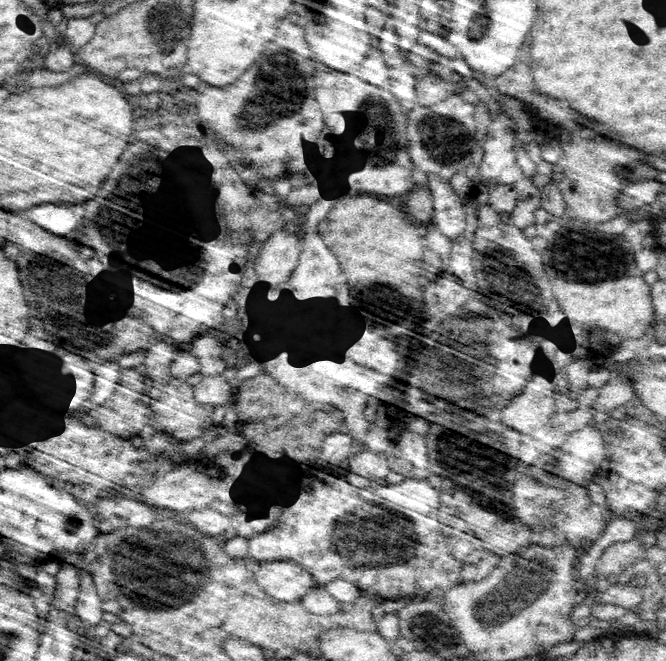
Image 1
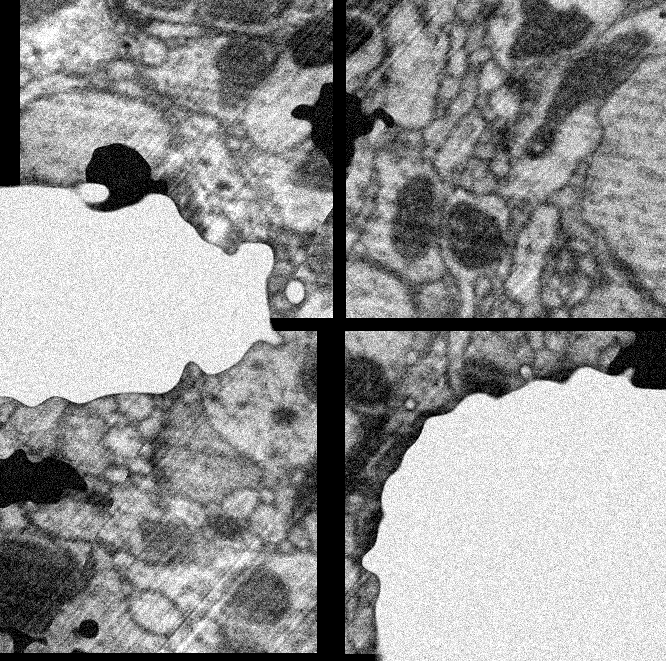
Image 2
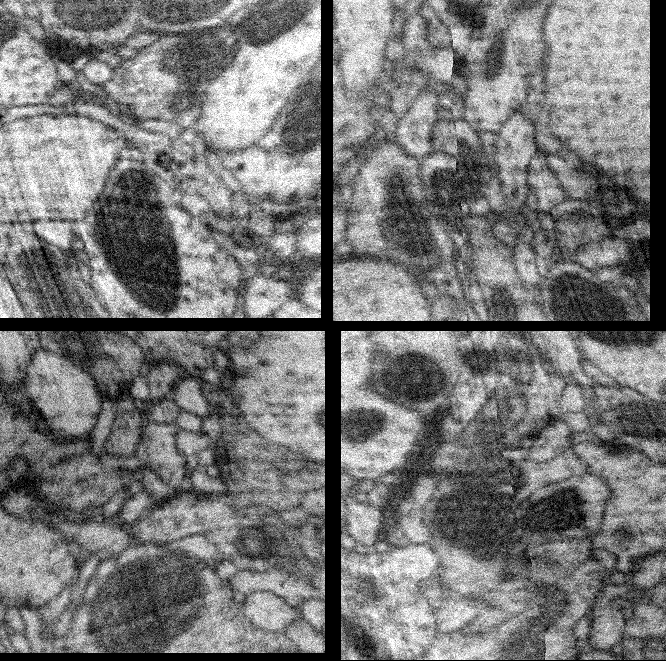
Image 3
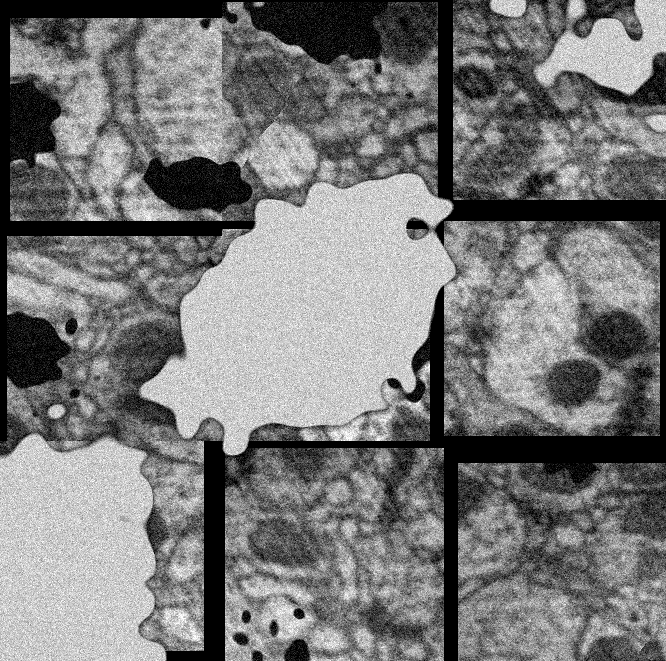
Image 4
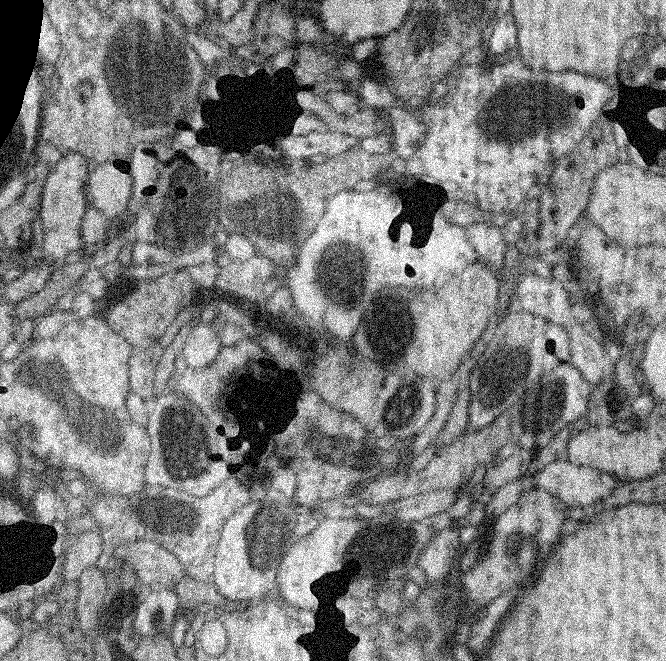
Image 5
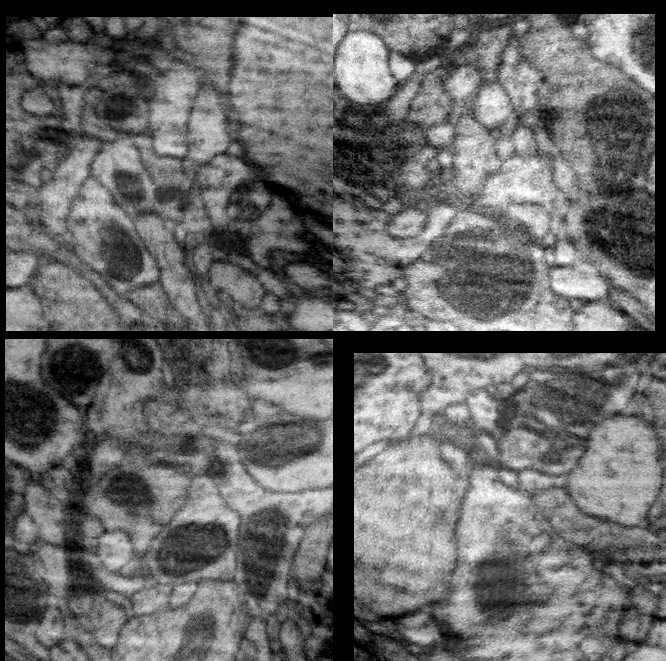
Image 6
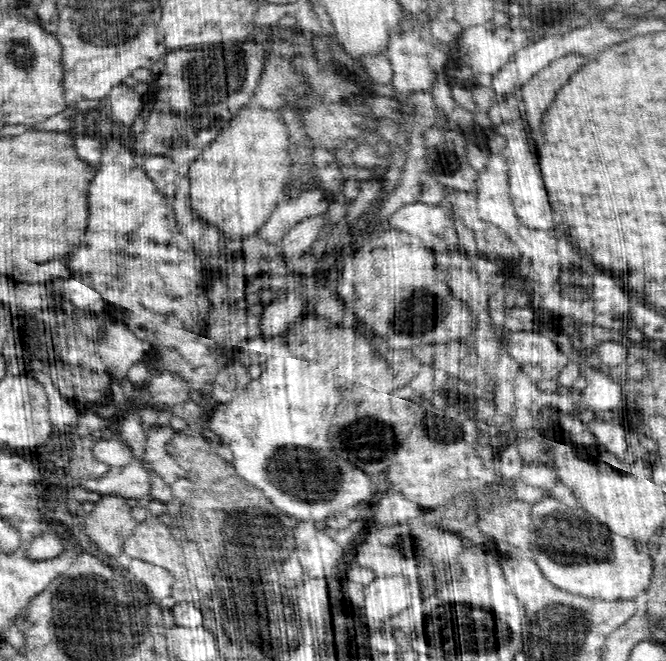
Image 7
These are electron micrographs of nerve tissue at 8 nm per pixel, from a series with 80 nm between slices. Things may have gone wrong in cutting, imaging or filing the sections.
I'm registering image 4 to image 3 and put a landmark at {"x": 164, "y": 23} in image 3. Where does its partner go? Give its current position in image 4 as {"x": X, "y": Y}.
{"x": 629, "y": 483}

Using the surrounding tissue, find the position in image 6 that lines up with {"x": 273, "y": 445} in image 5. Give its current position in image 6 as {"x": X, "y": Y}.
{"x": 183, "y": 463}

